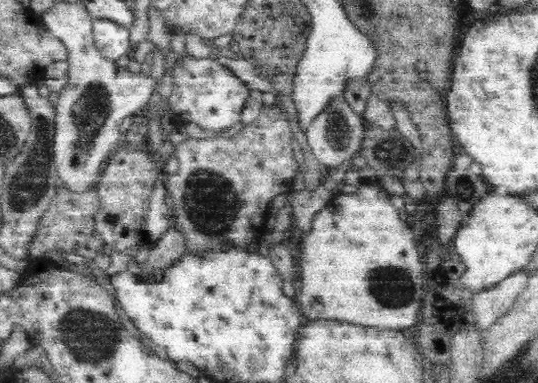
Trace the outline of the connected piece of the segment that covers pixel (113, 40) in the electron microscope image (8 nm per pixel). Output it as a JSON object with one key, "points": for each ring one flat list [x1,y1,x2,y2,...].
{"points":[[92,17,92,25,99,48,102,48,109,58,119,59,131,49,128,25,97,17]]}

